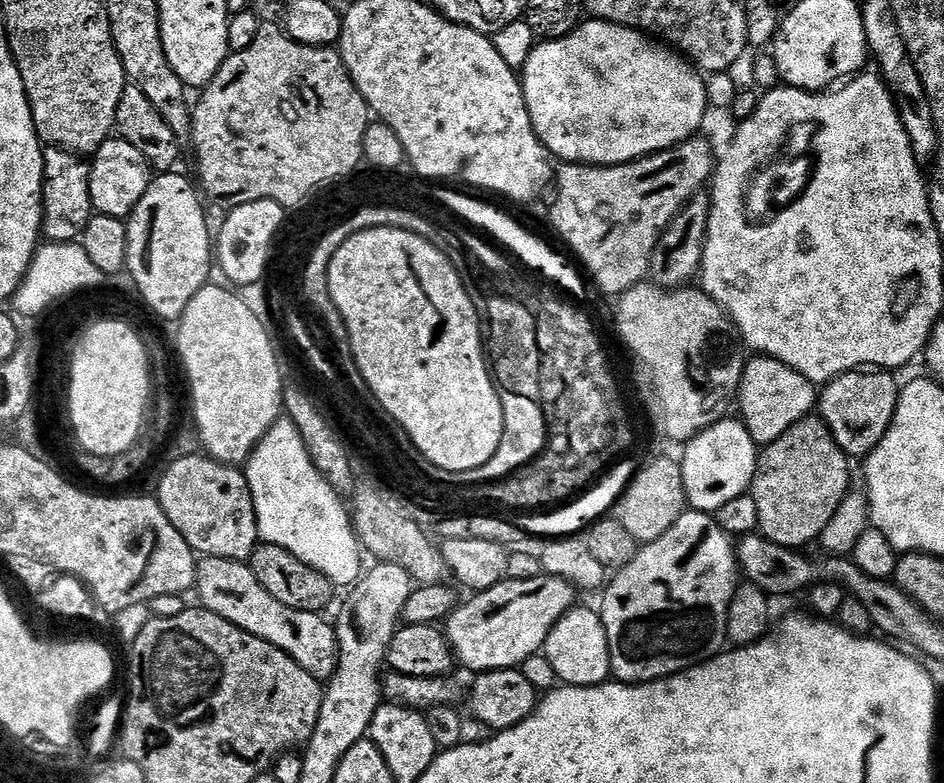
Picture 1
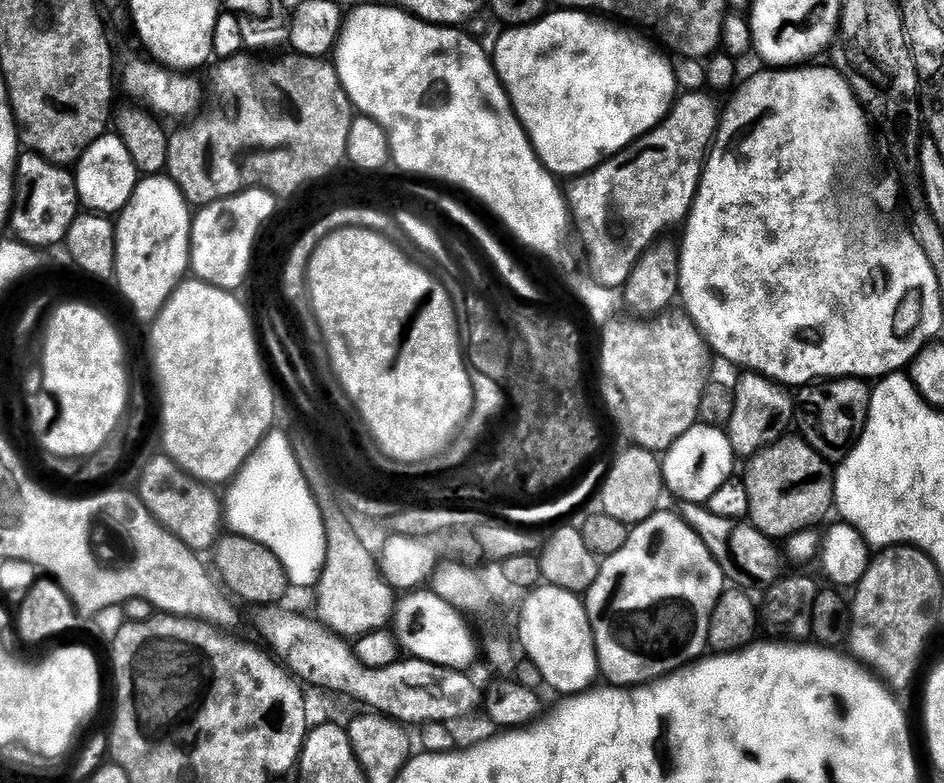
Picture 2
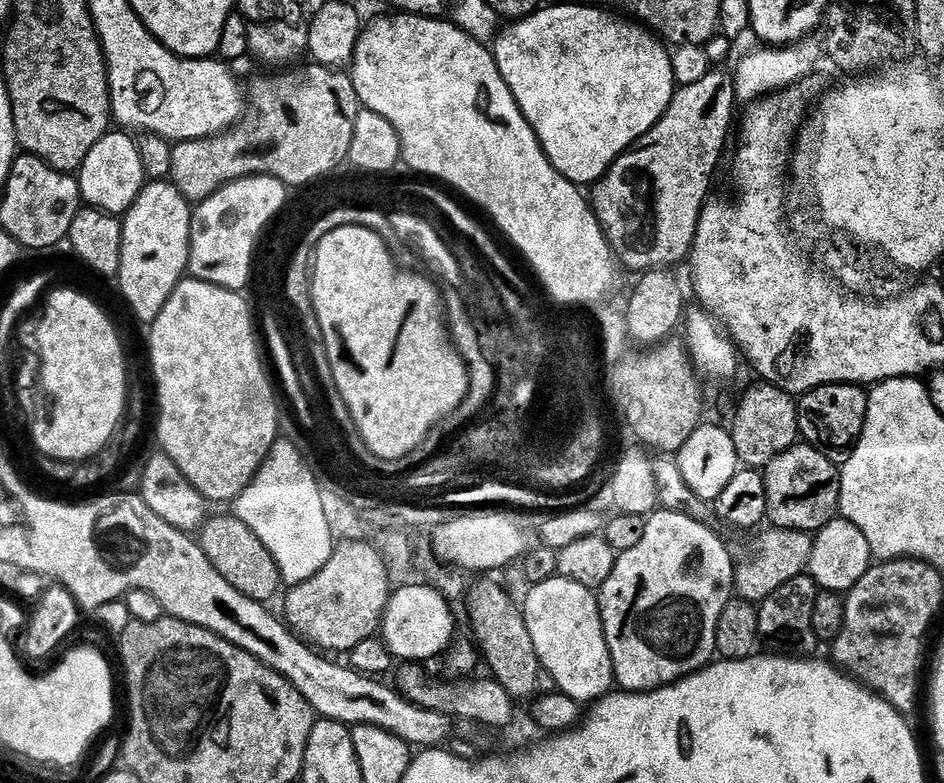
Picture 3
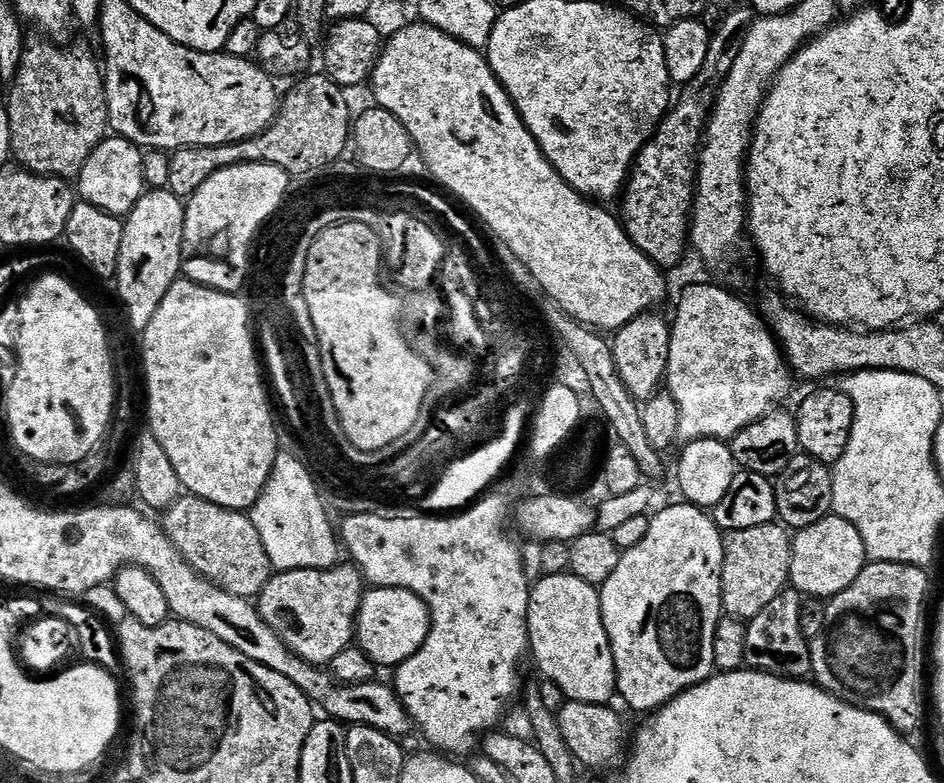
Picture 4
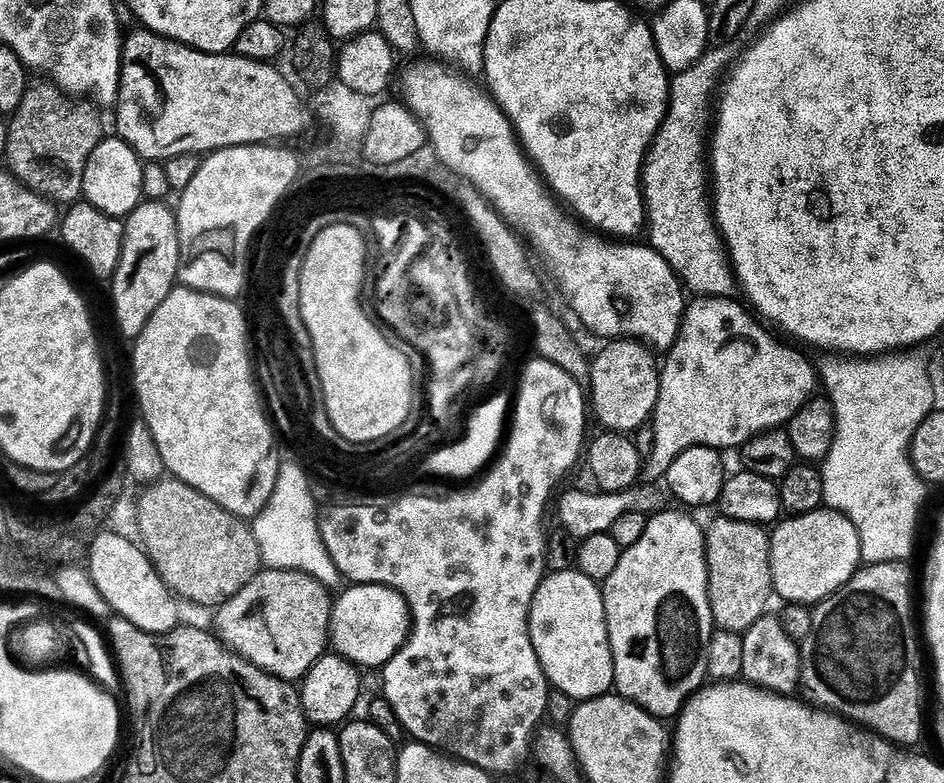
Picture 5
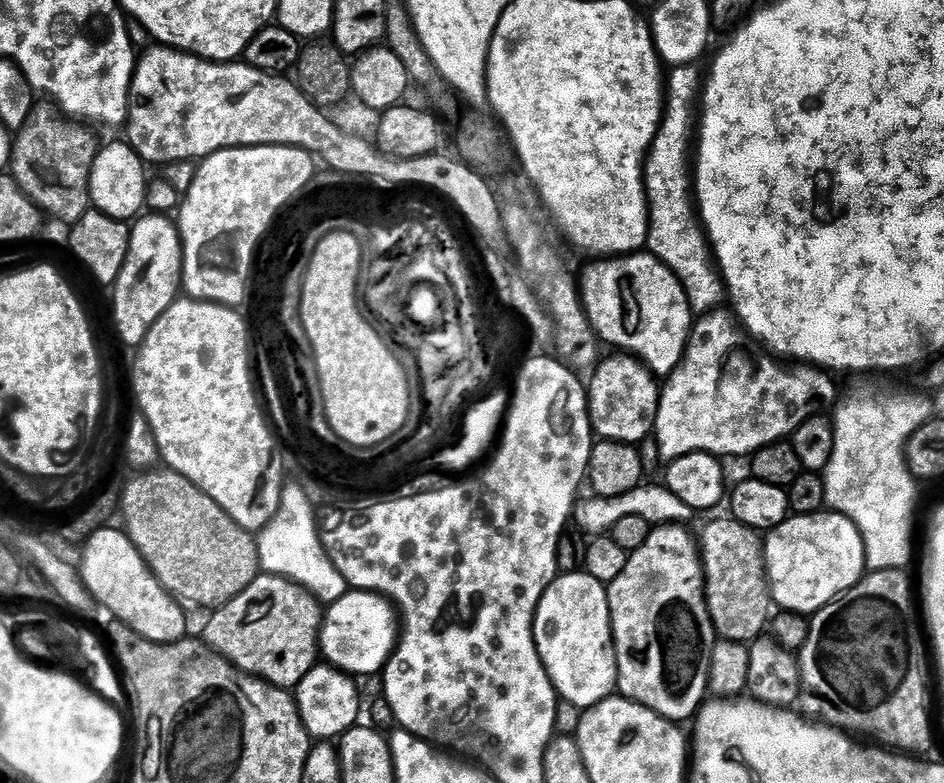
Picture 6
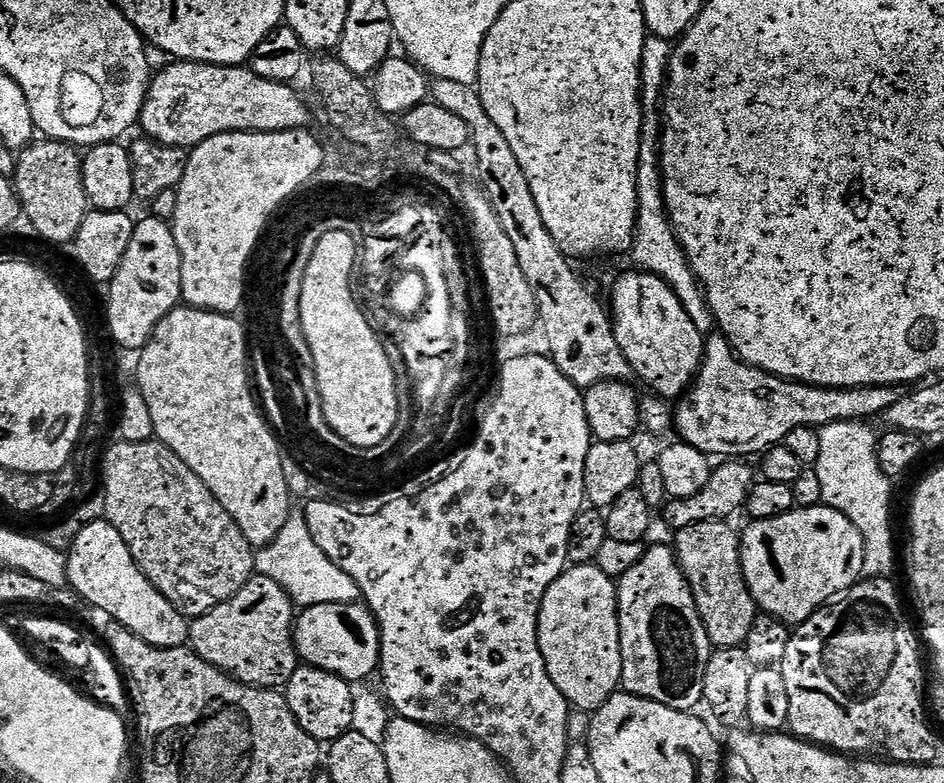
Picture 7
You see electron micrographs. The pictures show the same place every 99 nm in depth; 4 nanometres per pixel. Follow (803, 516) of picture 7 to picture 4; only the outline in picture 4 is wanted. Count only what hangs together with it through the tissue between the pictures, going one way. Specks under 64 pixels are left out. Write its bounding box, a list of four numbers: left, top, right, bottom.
[788,514,866,596]

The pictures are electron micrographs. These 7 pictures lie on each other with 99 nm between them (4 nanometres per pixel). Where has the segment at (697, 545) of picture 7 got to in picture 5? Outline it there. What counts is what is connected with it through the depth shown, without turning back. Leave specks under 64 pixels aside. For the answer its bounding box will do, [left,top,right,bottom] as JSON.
[704,518,774,633]

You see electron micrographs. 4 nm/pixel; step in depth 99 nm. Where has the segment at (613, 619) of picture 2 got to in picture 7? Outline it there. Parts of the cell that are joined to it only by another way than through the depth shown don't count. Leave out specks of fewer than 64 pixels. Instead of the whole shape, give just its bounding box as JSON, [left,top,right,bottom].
[618,544,714,712]

